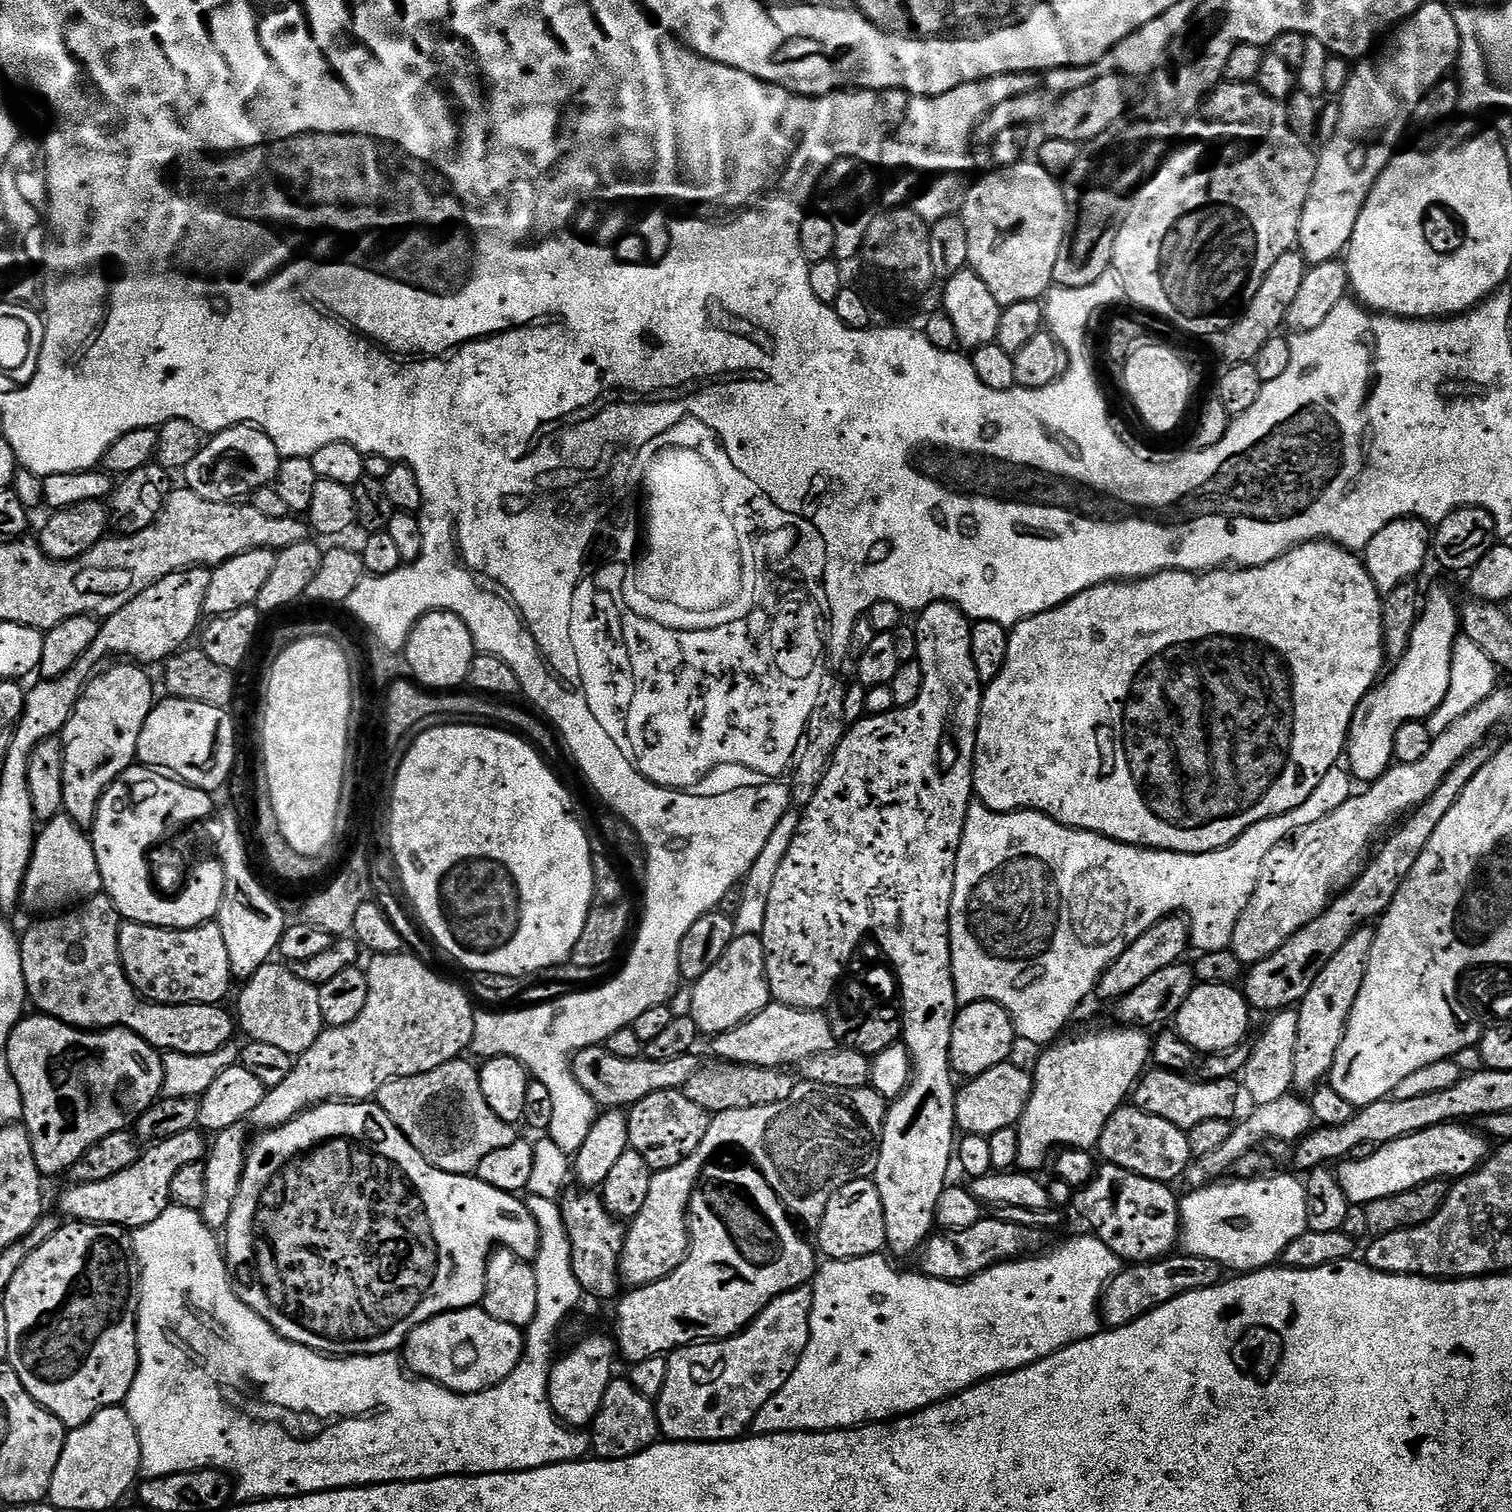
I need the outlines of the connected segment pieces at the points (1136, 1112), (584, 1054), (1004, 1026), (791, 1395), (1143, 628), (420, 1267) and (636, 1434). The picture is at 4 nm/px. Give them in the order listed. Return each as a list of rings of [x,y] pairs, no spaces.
[[[1121,1106],[1110,1122],[1106,1122],[1100,1135],[1098,1152],[1109,1164],[1117,1164],[1139,1176],[1165,1182],[1173,1182],[1179,1176],[1181,1179],[1194,1159],[1185,1129],[1135,1106]]]
[[[604,1046],[583,1048],[572,1057],[572,1073],[578,1086],[582,1086],[586,1094],[590,1094],[600,1110],[627,1110],[642,1102],[642,1098],[650,1098],[650,1094],[683,1089],[684,1084],[690,1082],[692,1075],[701,1066],[702,1060],[696,1054],[666,1058],[663,1062],[658,1062],[649,1060],[643,1054],[638,1058],[618,1058],[618,1054],[610,1054]]]
[[[974,1002],[973,1004],[963,1005],[956,1013],[956,1021],[952,1027],[952,1037],[950,1038],[950,1050],[948,1051],[948,1059],[950,1067],[957,1077],[971,1078],[980,1076],[986,1070],[990,1070],[994,1066],[1005,1063],[1009,1059],[1008,1056],[1012,1052],[1012,1047],[1018,1044],[1016,1027],[1012,1025],[1010,1014],[1002,1006],[998,1006],[994,1002]]]
[[[1085,1234],[1068,1240],[1065,1244],[1057,1246],[1053,1252],[1045,1256],[1032,1254],[1027,1258],[1017,1258],[1003,1264],[995,1264],[986,1269],[982,1274],[963,1282],[949,1282],[936,1280],[933,1276],[925,1276],[912,1272],[899,1272],[891,1268],[883,1259],[883,1255],[863,1256],[853,1260],[828,1260],[819,1265],[815,1275],[812,1289],[812,1313],[810,1314],[810,1338],[794,1374],[786,1378],[786,1386],[778,1390],[758,1410],[758,1414],[752,1419],[751,1431],[757,1436],[774,1434],[775,1432],[838,1432],[841,1428],[858,1428],[873,1422],[887,1422],[901,1416],[910,1416],[914,1412],[920,1412],[931,1404],[940,1400],[946,1400],[950,1396],[957,1396],[962,1390],[966,1390],[975,1384],[981,1384],[990,1376],[1004,1376],[1007,1372],[1013,1372],[1019,1368],[1030,1366],[1034,1362],[1044,1360],[1050,1354],[1062,1350],[1079,1340],[1085,1340],[1101,1331],[1100,1298],[1108,1283],[1115,1278],[1116,1273],[1122,1267],[1120,1257],[1106,1246],[1097,1236]]]
[[[1311,540],[1305,544],[1299,544],[1297,548],[1291,548],[1284,556],[1279,556],[1274,562],[1263,564],[1257,568],[1238,568],[1225,566],[1210,572],[1156,572],[1152,576],[1133,578],[1099,584],[1074,598],[1070,598],[1057,608],[1043,612],[1037,616],[1026,618],[1022,623],[1011,629],[1008,638],[1008,653],[1006,662],[1002,666],[1002,674],[994,678],[994,682],[983,689],[980,697],[980,721],[976,731],[976,753],[972,759],[972,791],[979,803],[985,804],[995,812],[1018,812],[1031,810],[1033,812],[1046,812],[1050,818],[1054,818],[1060,824],[1065,824],[1078,830],[1097,832],[1111,840],[1117,840],[1123,844],[1139,844],[1142,848],[1160,848],[1163,852],[1185,852],[1186,854],[1202,854],[1213,852],[1226,845],[1234,843],[1247,828],[1254,826],[1263,820],[1269,820],[1271,816],[1281,816],[1306,802],[1310,794],[1326,778],[1330,769],[1337,767],[1336,760],[1345,755],[1348,742],[1348,727],[1352,724],[1354,710],[1362,702],[1367,692],[1372,691],[1377,683],[1376,675],[1380,667],[1386,664],[1384,638],[1383,638],[1383,599],[1382,593],[1374,586],[1374,578],[1366,570],[1363,559],[1355,551],[1343,548],[1340,544],[1333,544],[1330,540]]]
[[[375,1102],[318,1104],[295,1116],[281,1128],[269,1128],[259,1136],[258,1140],[251,1141],[247,1149],[238,1198],[234,1198],[234,1206],[230,1210],[228,1226],[222,1236],[222,1247],[238,1298],[290,1342],[298,1342],[310,1350],[323,1352],[329,1358],[396,1352],[403,1349],[408,1335],[422,1322],[444,1312],[477,1307],[483,1301],[488,1257],[497,1246],[510,1249],[523,1260],[532,1262],[536,1259],[540,1245],[538,1222],[534,1222],[534,1214],[530,1214],[527,1203],[519,1195],[494,1190],[494,1186],[486,1186],[486,1182],[476,1179],[472,1174],[459,1176],[438,1170],[426,1157],[418,1154],[418,1150],[414,1150],[402,1130],[390,1122],[386,1110],[382,1110]]]
[[[614,1378],[590,1425],[590,1448],[599,1459],[625,1460],[652,1447],[658,1440],[656,1405],[634,1390],[627,1378]]]

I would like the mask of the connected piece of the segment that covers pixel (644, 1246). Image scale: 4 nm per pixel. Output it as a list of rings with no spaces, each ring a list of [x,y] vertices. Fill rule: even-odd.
[[[800,1082],[786,1102],[715,1113],[698,1150],[690,1158],[682,1158],[678,1166],[653,1175],[650,1195],[624,1233],[621,1281],[632,1288],[643,1288],[666,1278],[684,1261],[690,1239],[686,1217],[696,1181],[709,1166],[711,1156],[727,1144],[741,1148],[749,1156],[747,1159],[764,1175],[781,1205],[789,1213],[792,1211],[800,1224],[809,1224],[812,1230],[819,1228],[822,1214],[826,1214],[826,1202],[839,1188],[846,1182],[875,1177],[885,1111],[885,1099],[871,1086],[839,1088]]]

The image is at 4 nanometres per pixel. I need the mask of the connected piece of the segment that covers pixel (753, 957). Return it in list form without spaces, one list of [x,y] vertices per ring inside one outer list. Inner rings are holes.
[[[736,936],[726,946],[726,954],[702,974],[700,980],[691,985],[692,1010],[691,1018],[696,1023],[697,1029],[711,1038],[731,1028],[737,1028],[742,1022],[746,1022],[751,1016],[757,1016],[762,1009],[772,1000],[772,991],[768,988],[768,975],[766,974],[766,954],[764,953],[764,941],[760,936]]]

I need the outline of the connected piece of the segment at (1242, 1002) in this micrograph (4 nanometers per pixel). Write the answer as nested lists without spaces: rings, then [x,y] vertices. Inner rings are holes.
[[[1197,983],[1196,989],[1182,1002],[1174,1021],[1174,1031],[1200,1054],[1223,1054],[1245,1043],[1250,1005],[1243,991],[1231,984]]]

